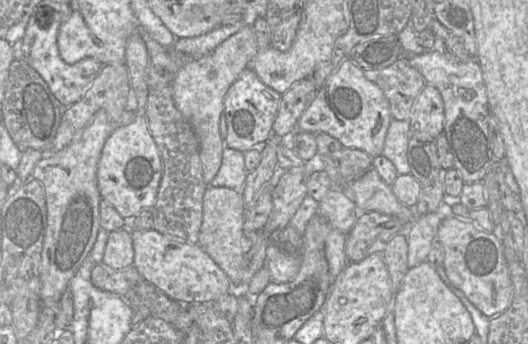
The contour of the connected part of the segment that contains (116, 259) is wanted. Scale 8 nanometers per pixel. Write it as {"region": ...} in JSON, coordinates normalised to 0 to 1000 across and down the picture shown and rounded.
{"region":[[[225,666],[206,674],[195,765],[216,785],[254,773],[256,730],[246,674]]]}

